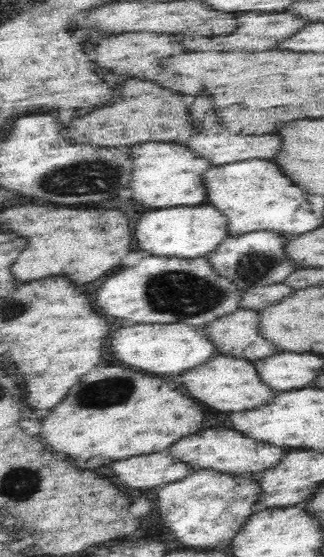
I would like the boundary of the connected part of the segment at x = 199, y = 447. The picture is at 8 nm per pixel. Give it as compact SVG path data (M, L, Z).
M223 426L213 428L213 430L205 430L187 438L181 438L179 442L175 442L169 448L169 456L171 461L175 463L183 463L187 465L189 470L202 471L213 470L229 476L253 476L261 470L275 466L275 462L283 456L287 450L279 449L279 447L268 446L262 442L245 438L231 429L225 429Z

